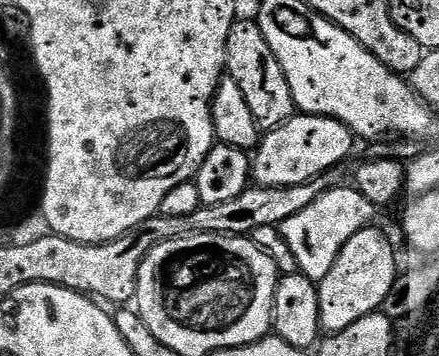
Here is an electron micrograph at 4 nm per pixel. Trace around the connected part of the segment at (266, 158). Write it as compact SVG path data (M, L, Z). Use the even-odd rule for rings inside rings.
M293 114L285 123L263 132L250 159L251 178L258 187L302 185L323 171L339 168L339 163L351 153L352 142L352 131L342 121L325 115Z

